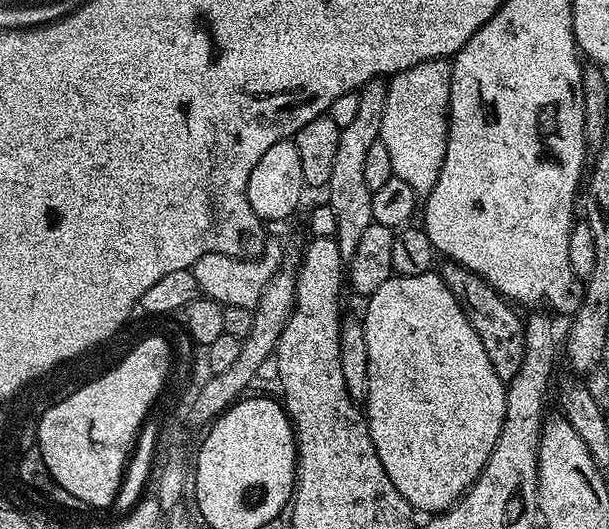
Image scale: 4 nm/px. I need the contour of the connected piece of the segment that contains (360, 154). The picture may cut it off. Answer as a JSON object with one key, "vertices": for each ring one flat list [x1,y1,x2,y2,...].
{"vertices":[[382,79,370,80,364,88,359,89,358,93,361,103,353,122,349,122,349,126,339,130,337,155,333,157,333,174,329,174,329,182,325,189,326,203,330,204,333,214,337,216,337,230,334,237,345,258,350,258,353,250,357,250,357,240,361,238,361,233,373,223,372,192,369,186,365,186,365,157,373,142,380,140,381,118,385,118,387,84]]}

